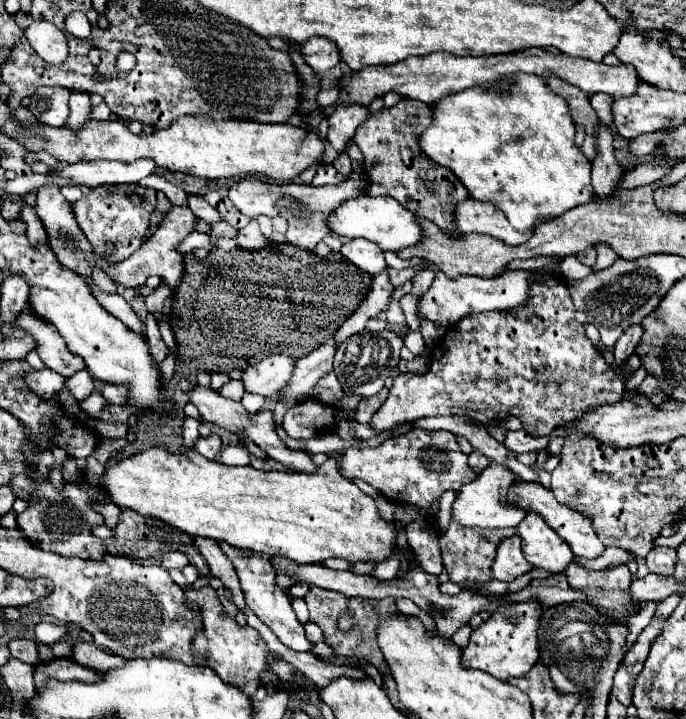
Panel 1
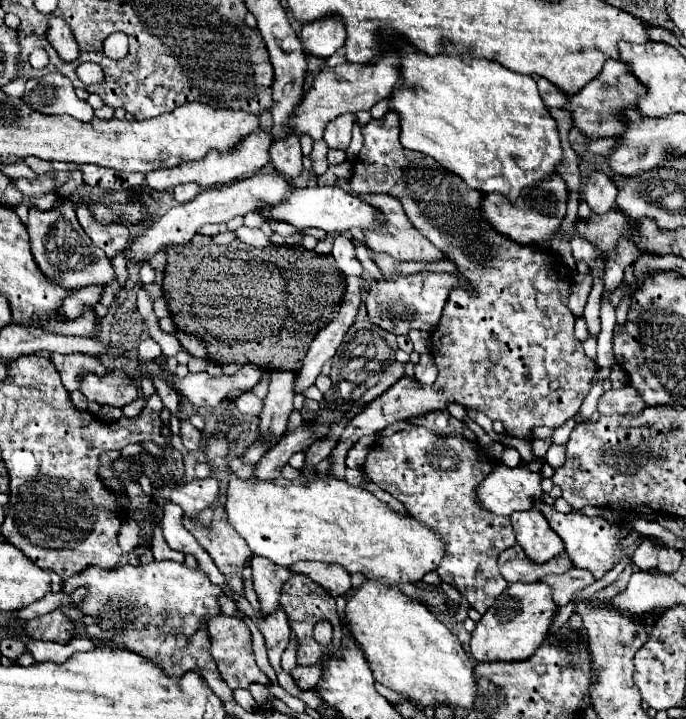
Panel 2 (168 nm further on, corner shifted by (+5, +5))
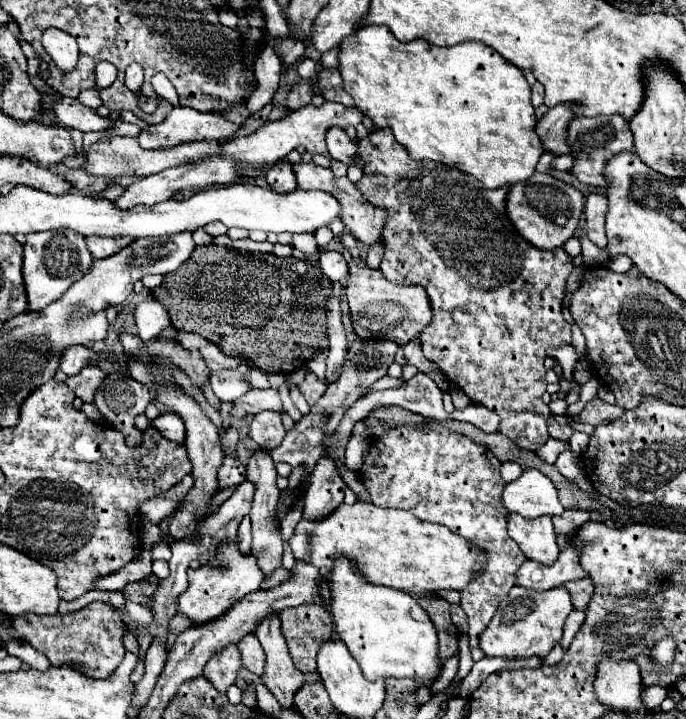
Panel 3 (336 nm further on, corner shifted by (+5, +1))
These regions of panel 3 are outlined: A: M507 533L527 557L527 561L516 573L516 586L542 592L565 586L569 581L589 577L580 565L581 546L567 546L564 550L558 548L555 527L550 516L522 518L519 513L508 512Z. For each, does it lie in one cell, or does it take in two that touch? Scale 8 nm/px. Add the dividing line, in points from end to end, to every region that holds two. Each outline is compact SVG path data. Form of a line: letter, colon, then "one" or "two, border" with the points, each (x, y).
A: two, border (561, 550), (555, 561), (551, 564), (543, 564), (531, 559), (527, 560)

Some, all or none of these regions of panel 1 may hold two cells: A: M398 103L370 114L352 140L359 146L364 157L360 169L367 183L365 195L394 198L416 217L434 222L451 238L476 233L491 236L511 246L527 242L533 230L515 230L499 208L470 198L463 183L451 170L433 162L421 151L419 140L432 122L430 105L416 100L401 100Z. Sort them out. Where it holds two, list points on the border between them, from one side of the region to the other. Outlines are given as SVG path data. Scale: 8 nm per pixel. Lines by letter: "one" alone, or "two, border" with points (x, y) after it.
A: two, border (469, 198), (460, 201), (453, 213), (456, 227), (461, 234)

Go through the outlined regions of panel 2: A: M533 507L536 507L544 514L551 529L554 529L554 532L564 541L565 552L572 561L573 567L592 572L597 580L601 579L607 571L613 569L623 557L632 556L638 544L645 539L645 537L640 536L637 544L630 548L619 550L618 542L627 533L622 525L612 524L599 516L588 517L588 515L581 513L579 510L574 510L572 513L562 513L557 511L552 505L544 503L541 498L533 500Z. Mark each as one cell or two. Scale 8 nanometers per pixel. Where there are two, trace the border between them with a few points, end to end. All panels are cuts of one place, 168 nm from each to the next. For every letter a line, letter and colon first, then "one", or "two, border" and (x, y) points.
A: one

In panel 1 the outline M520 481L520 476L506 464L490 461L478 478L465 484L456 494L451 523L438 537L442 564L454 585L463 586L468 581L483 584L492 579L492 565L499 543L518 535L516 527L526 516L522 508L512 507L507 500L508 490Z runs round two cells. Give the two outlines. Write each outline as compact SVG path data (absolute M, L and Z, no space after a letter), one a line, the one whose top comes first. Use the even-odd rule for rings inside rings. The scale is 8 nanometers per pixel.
M490 461L490 464L479 473L478 478L465 484L456 494L457 497L455 497L451 509L452 520L467 527L490 529L517 527L526 513L522 508L510 505L507 493L511 486L520 481L520 476L515 474L509 466Z
M451 520L447 529L438 537L442 564L449 574L449 581L460 586L468 581L475 584L489 582L492 579L492 565L499 543L515 535L518 535L516 527L501 529L467 527Z

